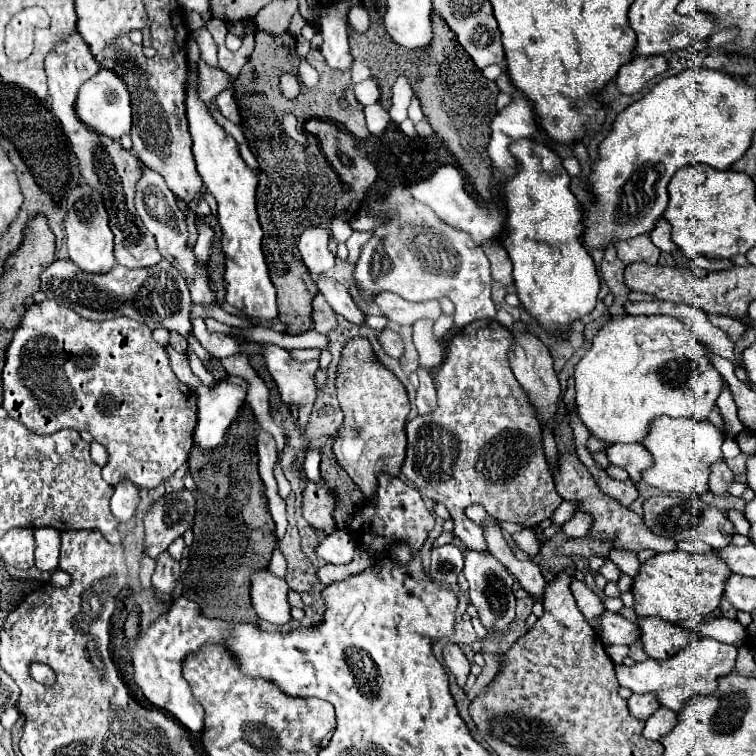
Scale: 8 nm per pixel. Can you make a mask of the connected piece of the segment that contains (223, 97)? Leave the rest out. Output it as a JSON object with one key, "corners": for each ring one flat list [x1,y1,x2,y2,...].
{"corners":[[228,87,226,91,222,91,218,97,216,97,216,105,220,109,220,113,230,119,232,123,240,125,240,107,236,103,236,97,234,97,234,91,232,87]]}

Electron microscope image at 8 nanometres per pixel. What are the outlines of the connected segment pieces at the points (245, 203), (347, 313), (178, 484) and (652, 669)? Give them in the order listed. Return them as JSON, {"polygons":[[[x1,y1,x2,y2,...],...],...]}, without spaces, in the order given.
{"polygons":[[[188,61,186,79,186,117,192,135,192,153,196,159,198,173,208,193,218,201,218,221,222,227,222,251,226,255,226,301,256,319,274,319,276,311,276,289,270,281,266,259,262,253,262,227,256,213,256,187,258,173,252,171,240,157,238,143,232,139,214,119,210,103,198,97,198,67]],[[318,279,316,281,318,291,326,297,326,301,330,303,330,307,342,315,344,319,348,319,350,323,362,327,366,323,366,313,352,301,352,295,348,293,348,289,344,285,340,285,334,279]],[[186,462,184,465,182,465,182,467,180,467,180,469,178,469,178,471,176,471,176,473,174,473,174,475,172,475,172,477,169,477,166,480,165,497,166,497,166,495,170,495,170,493,177,492,185,487,183,479,187,474,191,474,188,462]],[[696,637,690,647,678,651,674,657,670,659,646,659,640,663,634,663,630,667,626,665,616,665,616,679,622,687,632,689,634,693,656,693,660,699,660,705,670,707,672,711,682,711,684,703,688,703,688,699,692,699,692,695,708,695,712,691,716,691,716,679,720,675,726,675,734,669,736,665,736,647,716,641,712,637]]]}

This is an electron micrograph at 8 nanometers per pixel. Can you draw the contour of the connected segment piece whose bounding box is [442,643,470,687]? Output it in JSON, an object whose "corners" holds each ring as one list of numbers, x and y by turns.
{"corners":[[448,643,448,645,444,645,442,655,444,655,444,661,446,661,448,669,456,675,460,687,464,687,464,683,466,683,466,679,468,679,468,675,470,675,470,663,468,663,468,659,464,657,462,649,460,649,458,645]]}

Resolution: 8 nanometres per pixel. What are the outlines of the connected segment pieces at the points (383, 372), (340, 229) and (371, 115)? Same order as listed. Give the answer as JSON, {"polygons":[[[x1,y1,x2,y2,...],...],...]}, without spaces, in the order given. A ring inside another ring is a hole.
{"polygons":[[[354,337,346,343,340,367,338,399,344,411,344,423,336,433,332,449,340,467,358,483,360,491,368,499,374,499,378,473,384,471,396,477,406,459,406,415,410,411,410,401,404,385,374,359,370,343,362,337]],[[340,219,332,221,332,237,338,243,346,243,350,235,352,235,352,229,350,229,350,225,346,221,340,221]],[[374,103,374,105,364,107,364,115,366,115,368,131,370,133,376,133,376,135,380,135,384,131,384,127,388,125,388,121,390,121,388,111,384,111,380,103]]]}

